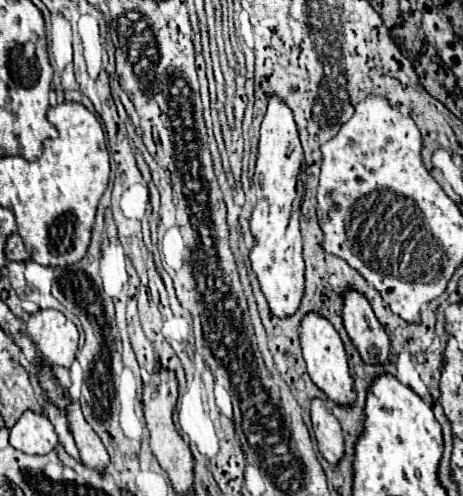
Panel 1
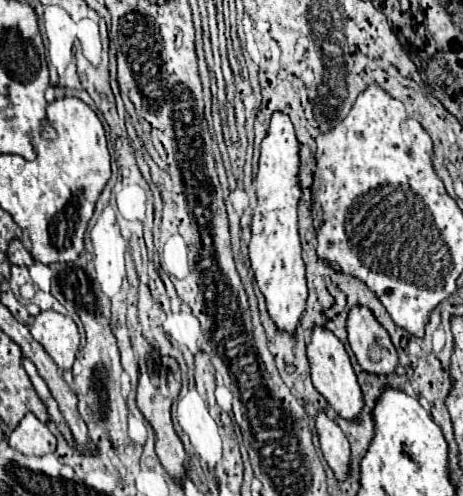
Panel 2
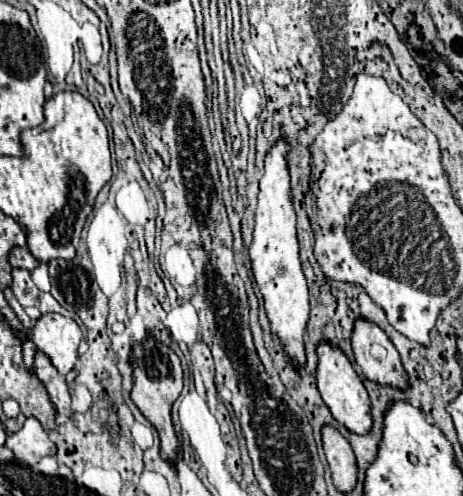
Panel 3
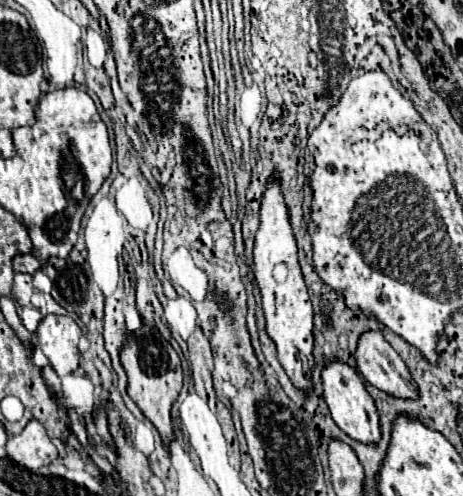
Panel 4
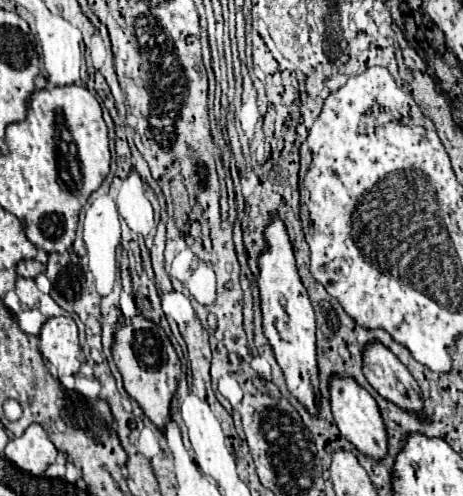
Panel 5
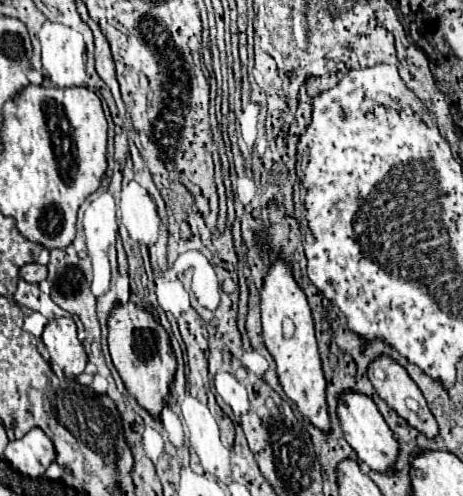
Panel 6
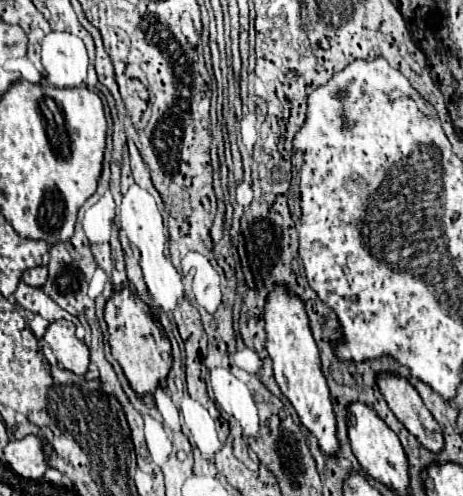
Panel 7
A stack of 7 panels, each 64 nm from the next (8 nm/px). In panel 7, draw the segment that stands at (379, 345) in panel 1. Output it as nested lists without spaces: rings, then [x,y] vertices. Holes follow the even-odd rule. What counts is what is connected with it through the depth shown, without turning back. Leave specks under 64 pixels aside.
[[[390,372],[376,374],[376,384],[388,408],[406,426],[406,430],[414,434],[428,450],[438,452],[444,444],[442,428],[432,418],[430,410],[424,406],[416,388],[406,378]]]

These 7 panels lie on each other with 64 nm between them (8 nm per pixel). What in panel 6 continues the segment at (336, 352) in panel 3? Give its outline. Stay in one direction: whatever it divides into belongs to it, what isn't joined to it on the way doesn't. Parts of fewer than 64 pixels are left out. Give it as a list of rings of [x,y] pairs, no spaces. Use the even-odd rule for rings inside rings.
[[[344,392],[344,396],[340,396],[340,400],[338,400],[336,414],[338,414],[340,426],[342,426],[344,438],[356,450],[358,458],[376,472],[390,470],[396,456],[398,456],[398,442],[394,440],[392,430],[388,428],[388,424],[380,416],[374,400],[370,396],[360,394],[360,392]]]

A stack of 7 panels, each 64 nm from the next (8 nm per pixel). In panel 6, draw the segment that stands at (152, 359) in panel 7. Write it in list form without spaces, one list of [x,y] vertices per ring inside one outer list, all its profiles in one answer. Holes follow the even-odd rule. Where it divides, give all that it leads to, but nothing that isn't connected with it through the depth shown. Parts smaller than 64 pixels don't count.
[[[128,302],[126,306],[116,306],[112,310],[108,318],[108,328],[112,362],[122,376],[126,390],[152,418],[160,418],[176,374],[176,356],[166,330],[152,318],[152,314],[138,308],[134,302]]]

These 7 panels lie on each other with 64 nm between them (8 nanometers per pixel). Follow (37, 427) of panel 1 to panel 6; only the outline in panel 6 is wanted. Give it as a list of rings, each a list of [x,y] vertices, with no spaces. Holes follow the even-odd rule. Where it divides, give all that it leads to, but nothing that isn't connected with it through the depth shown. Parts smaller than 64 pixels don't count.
[[[32,428],[20,440],[12,440],[6,446],[6,458],[10,464],[32,478],[42,476],[54,462],[54,456],[56,452],[52,440],[40,428]]]

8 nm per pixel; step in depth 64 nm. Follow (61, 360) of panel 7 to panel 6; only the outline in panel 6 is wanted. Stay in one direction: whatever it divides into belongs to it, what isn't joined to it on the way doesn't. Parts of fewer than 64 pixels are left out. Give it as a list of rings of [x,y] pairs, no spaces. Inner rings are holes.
[[[72,318],[50,320],[42,332],[42,342],[48,350],[50,362],[64,372],[64,376],[78,376],[86,366],[86,352],[76,338],[76,324]]]

